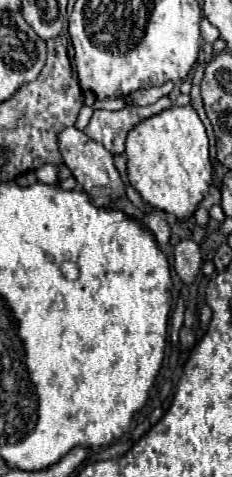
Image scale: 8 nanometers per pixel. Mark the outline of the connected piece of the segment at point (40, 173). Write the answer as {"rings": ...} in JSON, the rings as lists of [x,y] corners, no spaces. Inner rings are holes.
{"rings":[[[45,164],[35,170],[35,176],[37,176],[37,180],[41,180],[45,184],[57,184],[57,166]]]}

